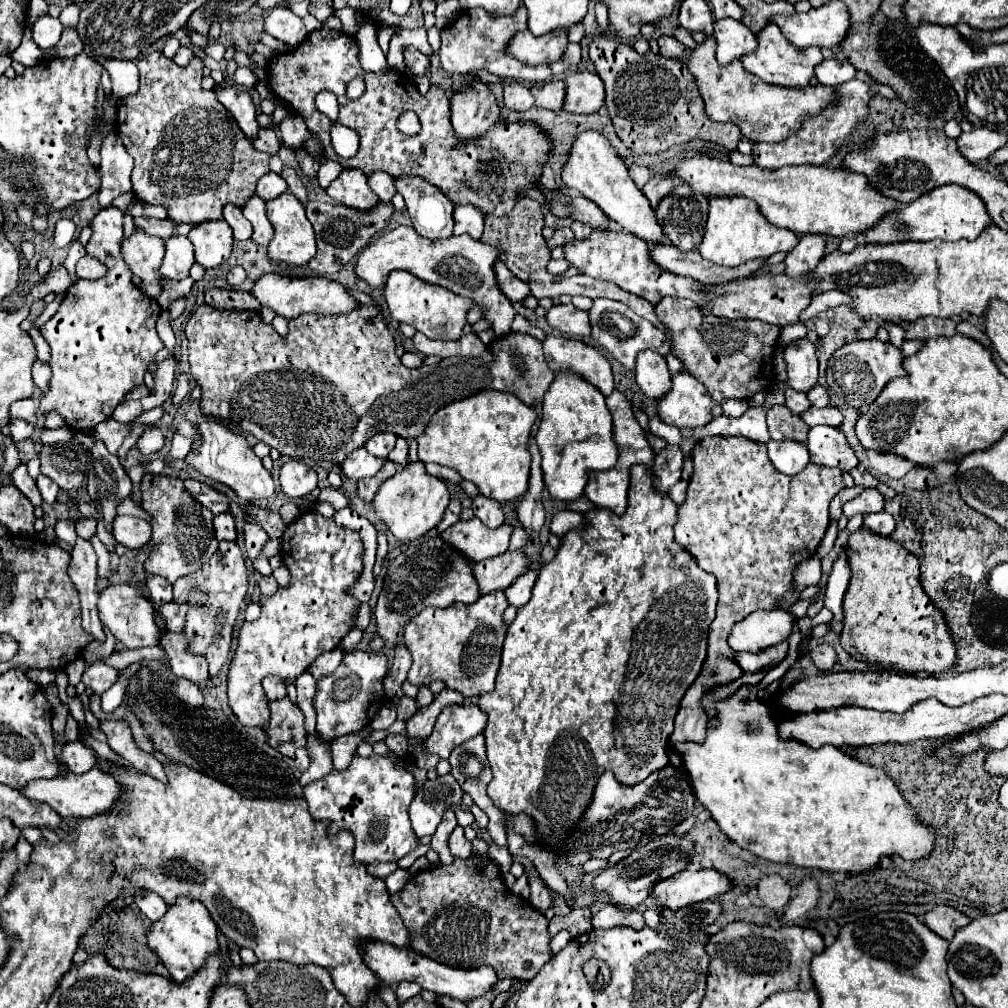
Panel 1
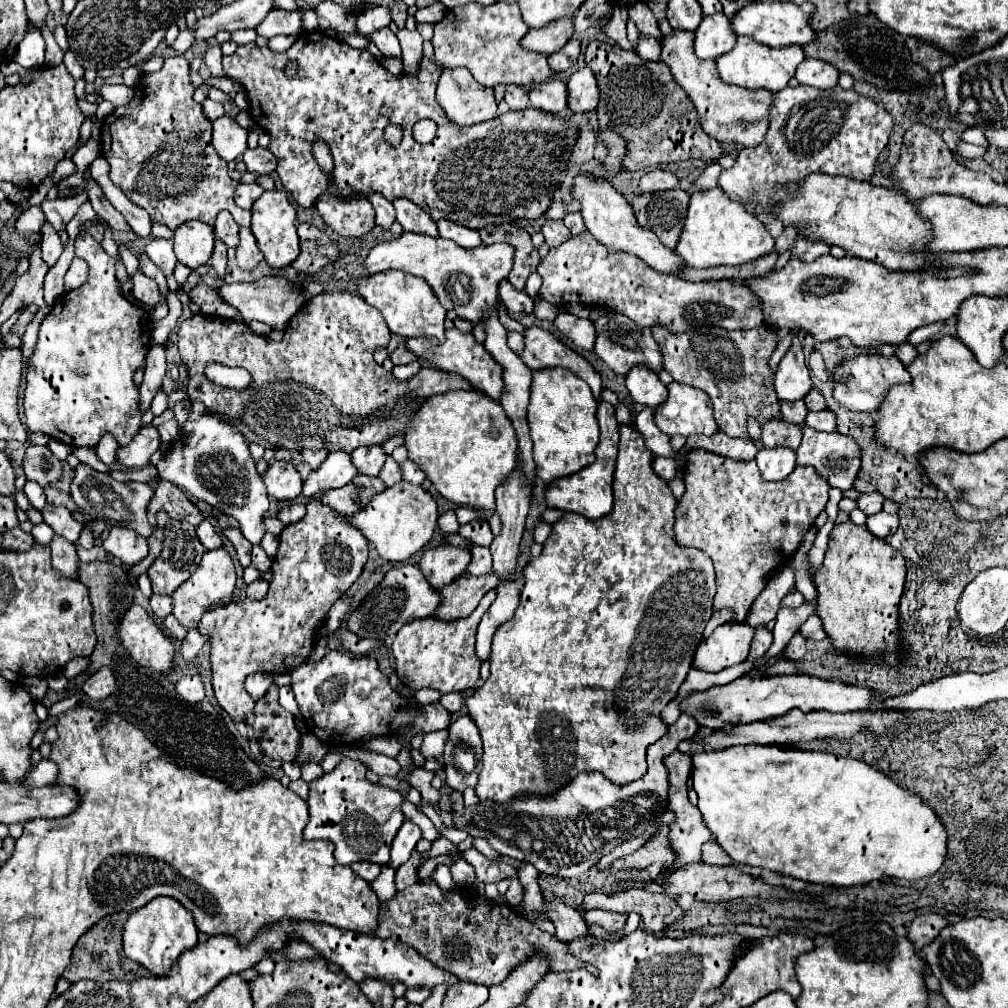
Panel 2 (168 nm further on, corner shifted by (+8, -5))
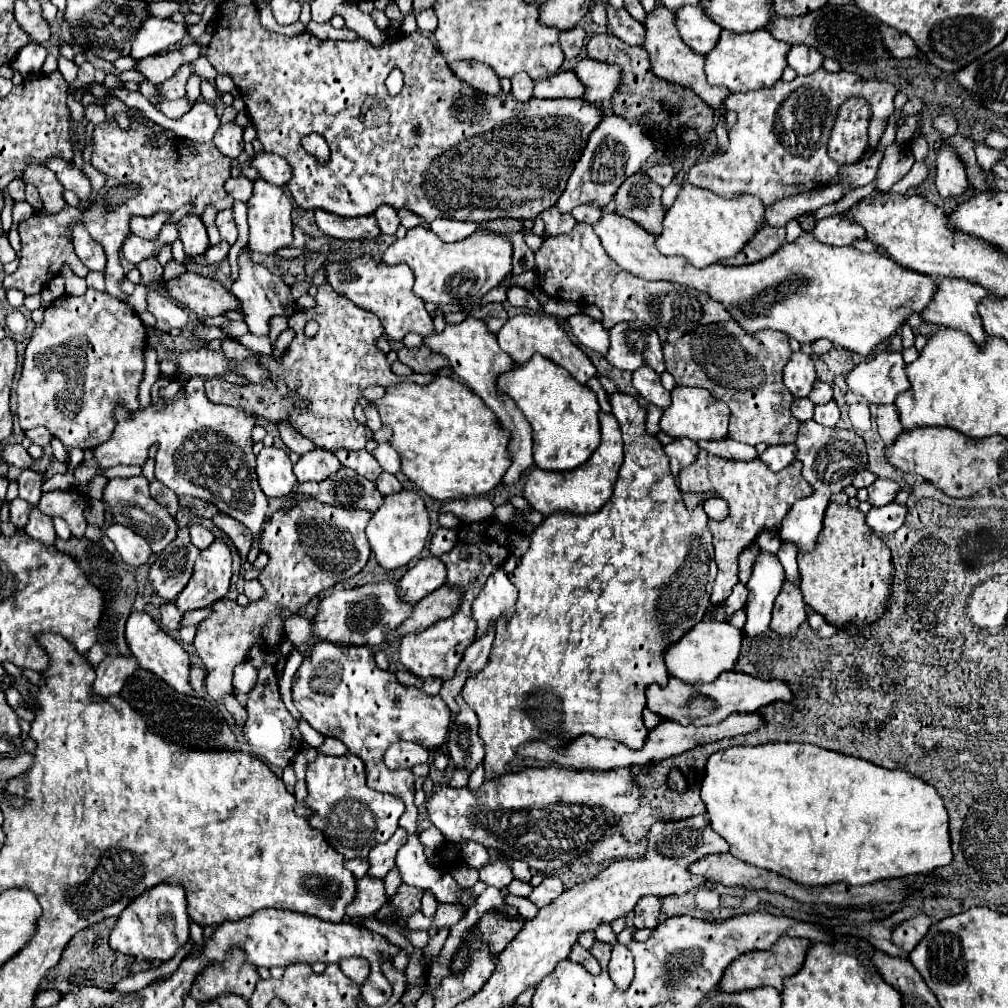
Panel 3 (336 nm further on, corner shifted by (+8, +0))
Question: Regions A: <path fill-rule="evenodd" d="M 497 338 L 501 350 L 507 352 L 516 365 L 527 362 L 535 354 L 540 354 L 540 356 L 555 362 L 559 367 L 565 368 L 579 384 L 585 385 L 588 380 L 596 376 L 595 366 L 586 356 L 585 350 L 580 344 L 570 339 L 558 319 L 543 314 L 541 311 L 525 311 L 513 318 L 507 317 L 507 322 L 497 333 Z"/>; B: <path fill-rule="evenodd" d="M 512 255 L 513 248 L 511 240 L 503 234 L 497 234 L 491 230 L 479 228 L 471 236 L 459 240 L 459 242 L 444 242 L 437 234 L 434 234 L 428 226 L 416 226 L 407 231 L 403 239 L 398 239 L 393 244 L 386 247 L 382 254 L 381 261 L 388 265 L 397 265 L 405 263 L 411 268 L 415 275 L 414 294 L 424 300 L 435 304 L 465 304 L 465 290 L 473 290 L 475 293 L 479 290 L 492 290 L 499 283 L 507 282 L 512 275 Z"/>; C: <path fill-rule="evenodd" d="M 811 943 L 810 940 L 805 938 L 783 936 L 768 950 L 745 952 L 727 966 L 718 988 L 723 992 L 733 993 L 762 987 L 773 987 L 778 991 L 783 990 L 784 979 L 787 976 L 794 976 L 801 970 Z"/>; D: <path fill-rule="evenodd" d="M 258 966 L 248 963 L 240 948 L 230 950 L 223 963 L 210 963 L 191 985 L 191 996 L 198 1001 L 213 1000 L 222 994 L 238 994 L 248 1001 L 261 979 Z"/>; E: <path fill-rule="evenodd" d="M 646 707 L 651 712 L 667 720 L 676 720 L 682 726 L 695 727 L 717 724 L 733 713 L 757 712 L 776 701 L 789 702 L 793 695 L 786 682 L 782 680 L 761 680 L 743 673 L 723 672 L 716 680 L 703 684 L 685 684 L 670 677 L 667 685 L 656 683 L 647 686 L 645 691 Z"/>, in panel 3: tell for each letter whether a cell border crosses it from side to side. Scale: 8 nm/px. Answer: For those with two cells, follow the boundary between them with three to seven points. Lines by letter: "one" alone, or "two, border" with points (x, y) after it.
A: one
B: one
C: one
D: one
E: one

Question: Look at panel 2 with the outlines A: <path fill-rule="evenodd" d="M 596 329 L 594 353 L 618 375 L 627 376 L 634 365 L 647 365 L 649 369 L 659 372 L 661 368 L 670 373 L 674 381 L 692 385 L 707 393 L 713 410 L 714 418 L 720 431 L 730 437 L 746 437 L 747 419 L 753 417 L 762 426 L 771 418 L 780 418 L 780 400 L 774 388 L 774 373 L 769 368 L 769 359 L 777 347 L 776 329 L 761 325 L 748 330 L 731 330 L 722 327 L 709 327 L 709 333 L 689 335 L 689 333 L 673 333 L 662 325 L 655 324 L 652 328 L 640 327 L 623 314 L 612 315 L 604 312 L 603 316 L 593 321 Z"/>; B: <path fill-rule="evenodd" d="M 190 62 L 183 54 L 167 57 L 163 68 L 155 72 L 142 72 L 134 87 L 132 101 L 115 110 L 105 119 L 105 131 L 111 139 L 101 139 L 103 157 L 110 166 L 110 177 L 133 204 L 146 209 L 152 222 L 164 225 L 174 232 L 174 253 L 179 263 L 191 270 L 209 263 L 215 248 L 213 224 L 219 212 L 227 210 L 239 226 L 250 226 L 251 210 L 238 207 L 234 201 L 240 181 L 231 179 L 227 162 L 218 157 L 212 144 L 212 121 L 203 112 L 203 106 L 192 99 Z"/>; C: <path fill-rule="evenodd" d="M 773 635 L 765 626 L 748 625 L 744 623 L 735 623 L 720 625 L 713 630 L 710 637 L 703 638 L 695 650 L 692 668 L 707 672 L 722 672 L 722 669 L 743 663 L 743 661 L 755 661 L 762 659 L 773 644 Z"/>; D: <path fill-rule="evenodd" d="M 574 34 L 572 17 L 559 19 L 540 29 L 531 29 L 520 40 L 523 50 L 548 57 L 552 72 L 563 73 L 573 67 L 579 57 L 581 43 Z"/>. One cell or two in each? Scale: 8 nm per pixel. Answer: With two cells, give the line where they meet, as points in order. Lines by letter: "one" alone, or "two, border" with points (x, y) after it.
A: two, border (651, 328), (652, 336), (662, 355), (662, 367)
B: two, border (211, 226), (206, 222), (191, 219), (183, 222), (173, 231)
C: two, border (756, 627), (751, 643), (746, 659)
D: two, border (575, 36), (561, 48), (548, 57)

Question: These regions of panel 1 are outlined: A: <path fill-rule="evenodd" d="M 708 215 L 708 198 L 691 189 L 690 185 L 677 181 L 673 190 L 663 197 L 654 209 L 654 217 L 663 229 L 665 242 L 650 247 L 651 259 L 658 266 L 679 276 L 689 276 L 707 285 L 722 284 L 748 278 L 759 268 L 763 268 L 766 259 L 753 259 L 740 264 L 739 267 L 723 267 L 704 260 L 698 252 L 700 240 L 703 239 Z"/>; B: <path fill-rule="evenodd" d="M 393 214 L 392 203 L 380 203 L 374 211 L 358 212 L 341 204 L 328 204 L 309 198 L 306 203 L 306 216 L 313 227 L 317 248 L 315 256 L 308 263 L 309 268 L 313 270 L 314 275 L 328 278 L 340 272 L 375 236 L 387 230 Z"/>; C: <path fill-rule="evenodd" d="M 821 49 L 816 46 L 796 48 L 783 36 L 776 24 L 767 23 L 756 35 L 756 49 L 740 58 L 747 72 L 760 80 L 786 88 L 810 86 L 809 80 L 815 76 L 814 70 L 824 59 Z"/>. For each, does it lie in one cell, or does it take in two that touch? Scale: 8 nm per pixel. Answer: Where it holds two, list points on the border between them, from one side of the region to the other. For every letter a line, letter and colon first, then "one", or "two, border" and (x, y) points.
A: two, border (665, 242), (667, 241), (684, 251), (697, 249)
B: one
C: one

